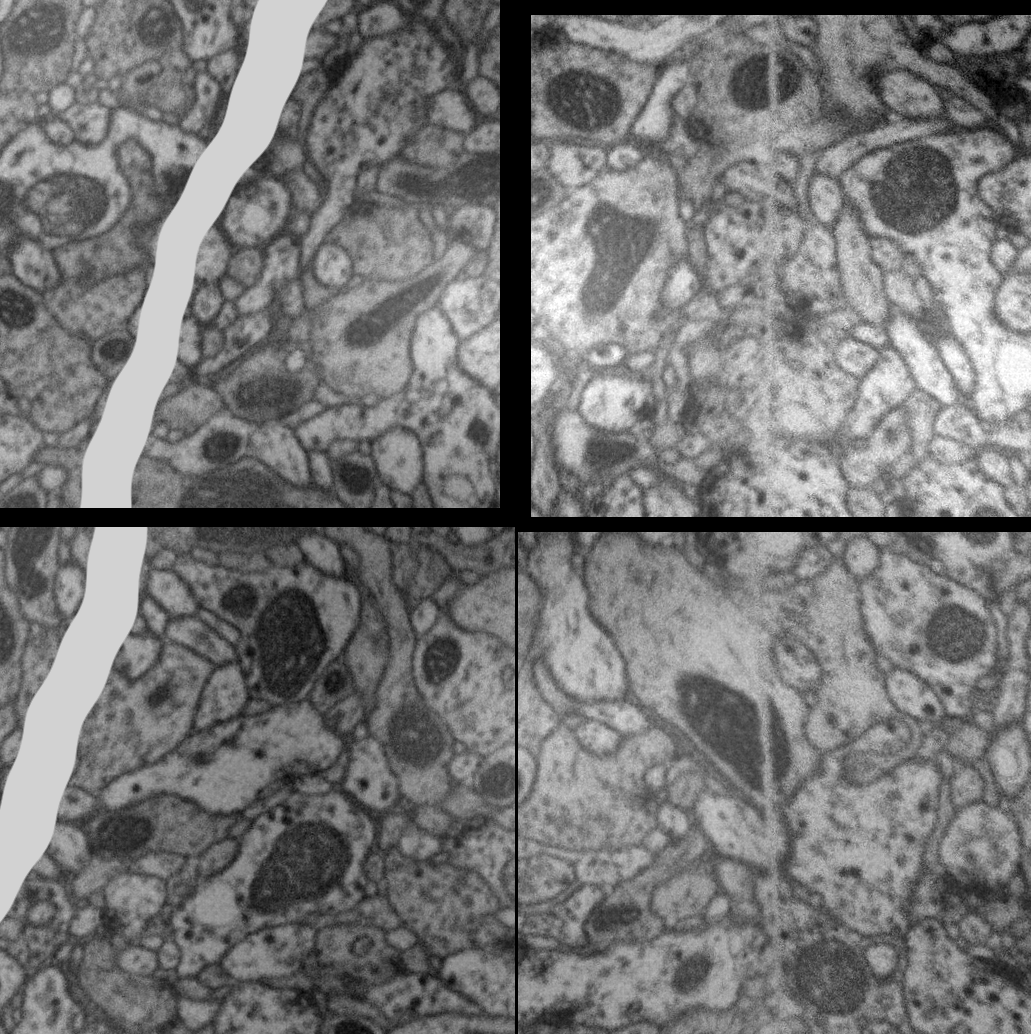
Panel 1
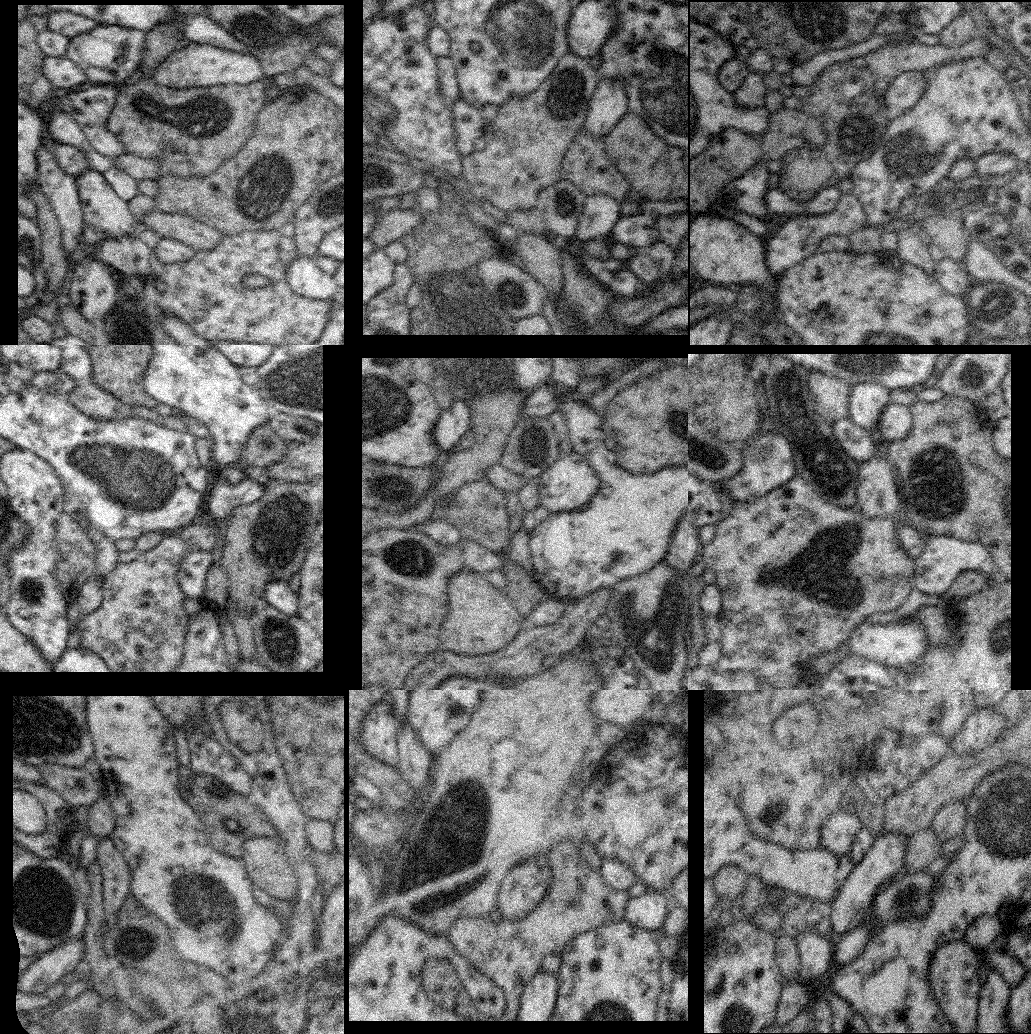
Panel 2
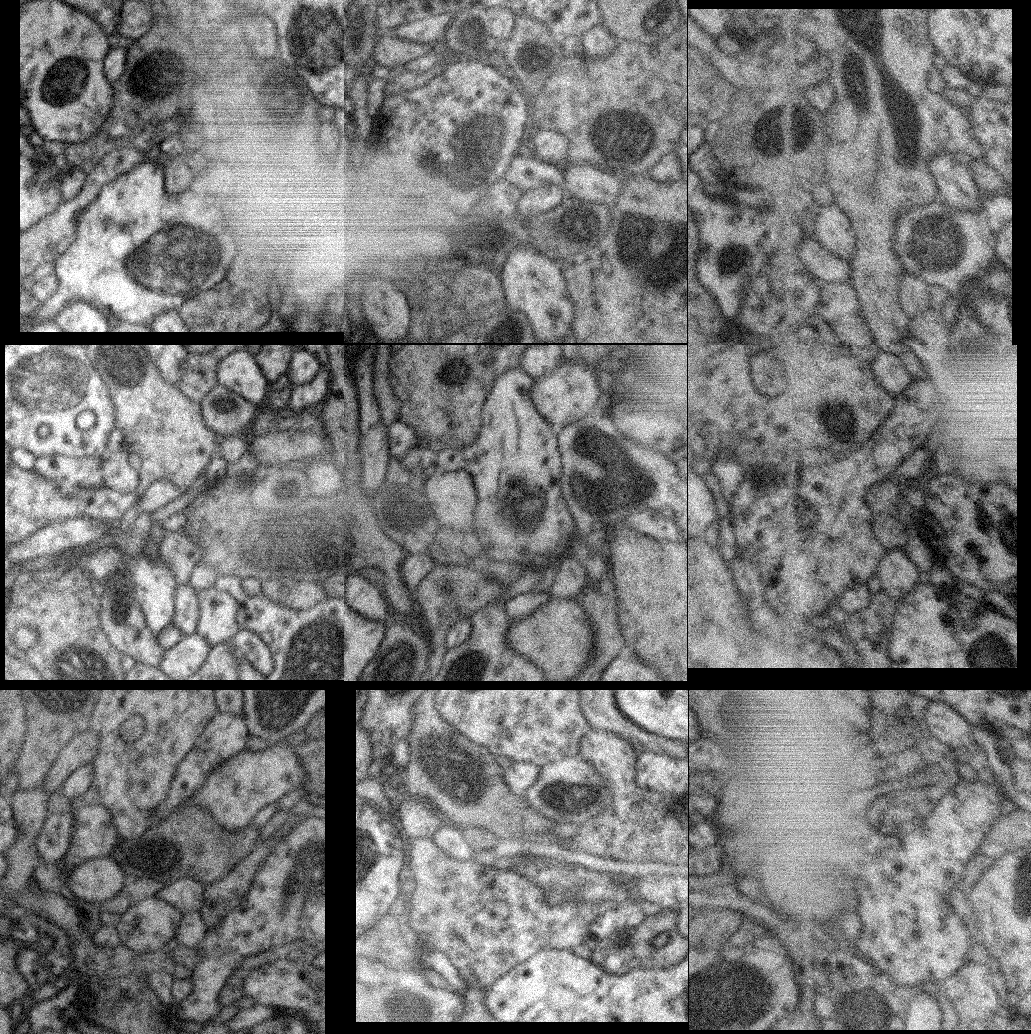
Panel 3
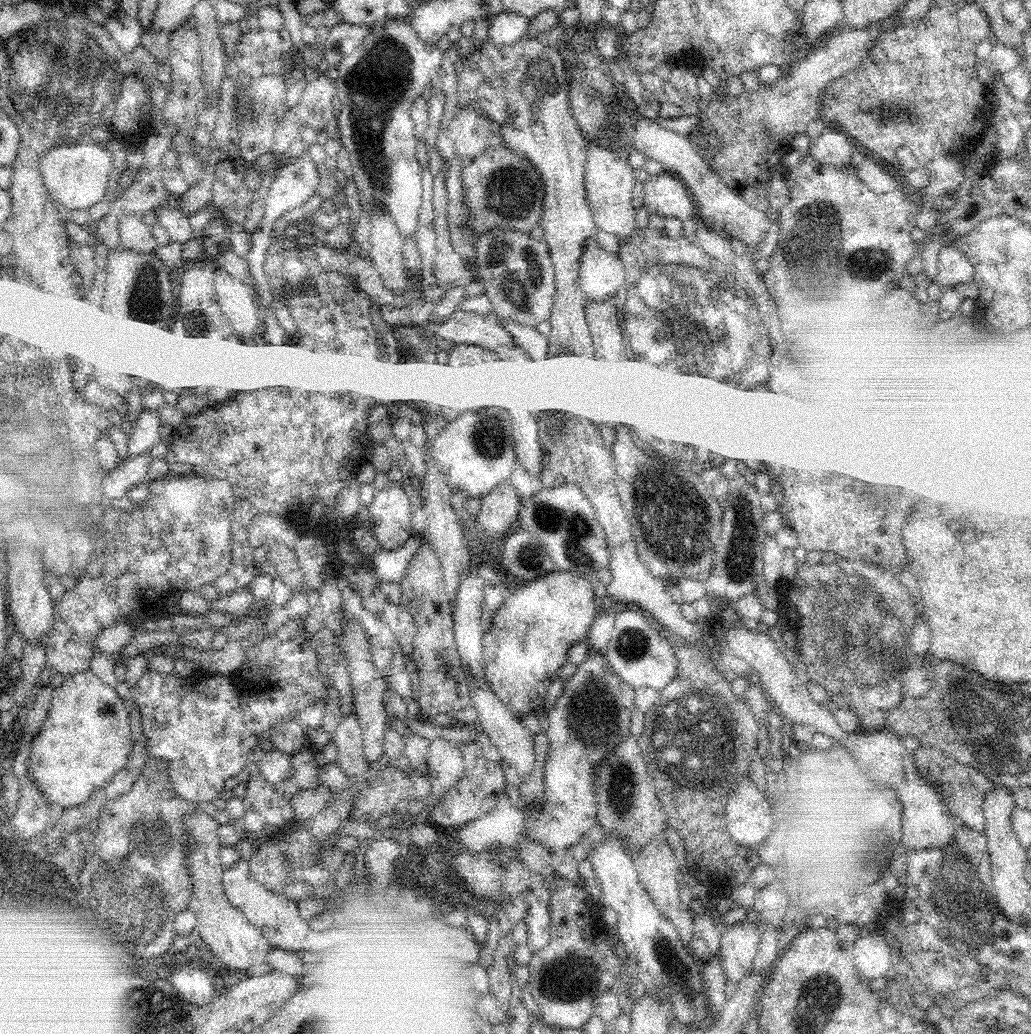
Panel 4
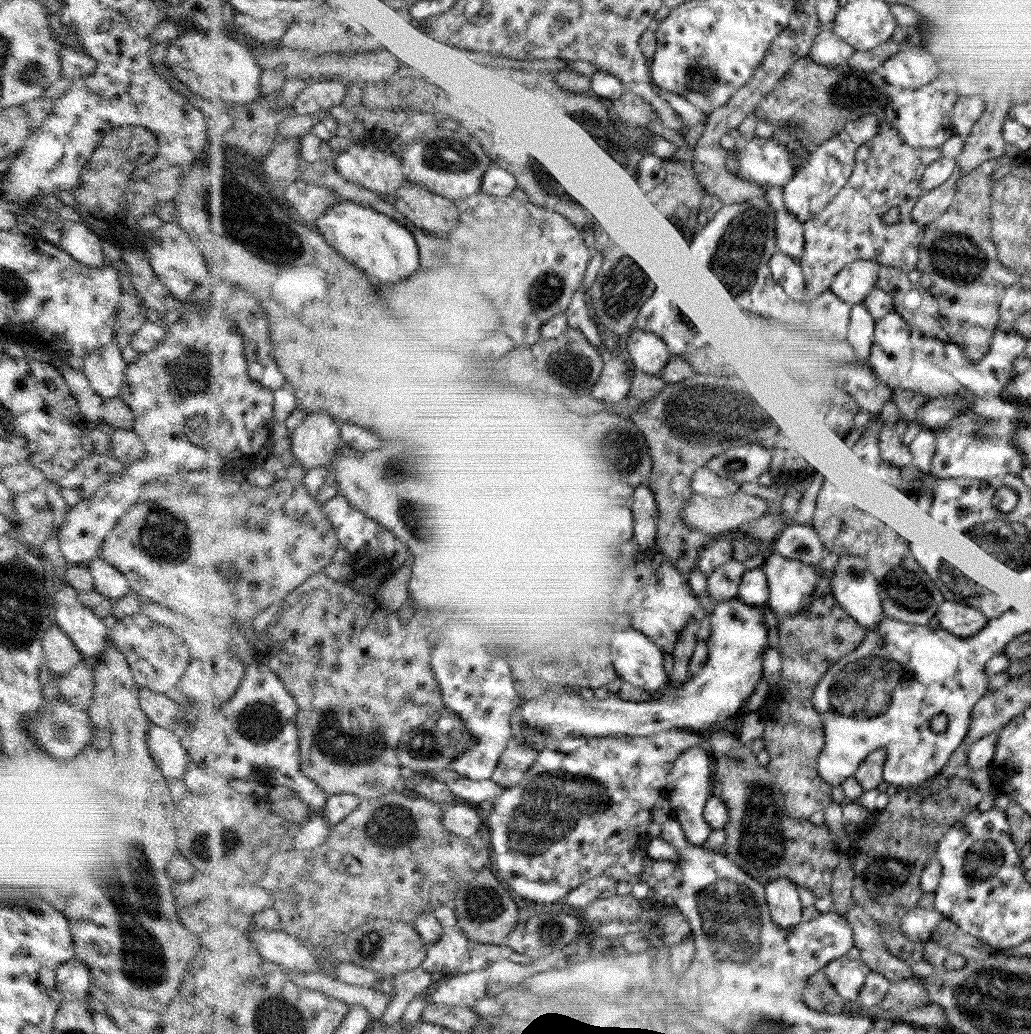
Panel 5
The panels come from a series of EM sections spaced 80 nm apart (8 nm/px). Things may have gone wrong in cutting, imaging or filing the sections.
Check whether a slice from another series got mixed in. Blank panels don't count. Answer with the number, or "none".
4

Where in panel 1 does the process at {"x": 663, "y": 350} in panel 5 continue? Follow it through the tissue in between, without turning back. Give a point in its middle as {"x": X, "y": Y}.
{"x": 323, "y": 554}

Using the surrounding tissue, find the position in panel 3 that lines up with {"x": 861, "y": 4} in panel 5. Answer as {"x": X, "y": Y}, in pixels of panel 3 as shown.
{"x": 156, "y": 943}

